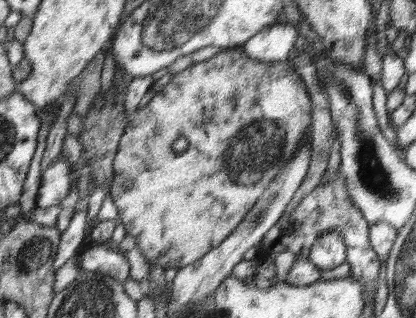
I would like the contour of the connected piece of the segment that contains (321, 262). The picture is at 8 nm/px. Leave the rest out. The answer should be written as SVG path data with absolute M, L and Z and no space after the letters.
M328 232L320 236L311 248L310 261L322 271L339 267L347 262L347 243L338 232Z

